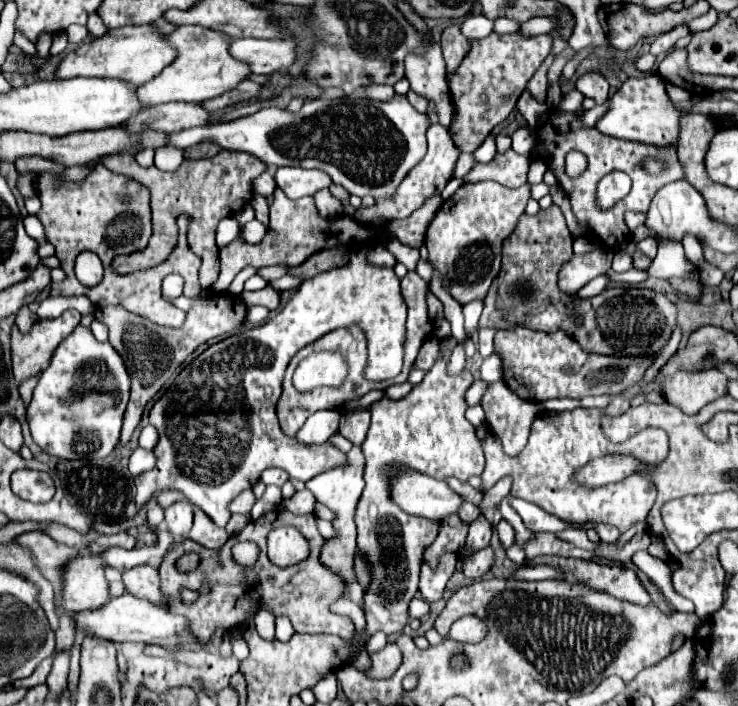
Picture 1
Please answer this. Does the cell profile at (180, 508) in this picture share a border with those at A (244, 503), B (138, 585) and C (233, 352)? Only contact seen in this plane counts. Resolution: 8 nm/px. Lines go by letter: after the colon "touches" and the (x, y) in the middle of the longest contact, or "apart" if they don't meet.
A: apart
B: apart
C: touches (189, 500)

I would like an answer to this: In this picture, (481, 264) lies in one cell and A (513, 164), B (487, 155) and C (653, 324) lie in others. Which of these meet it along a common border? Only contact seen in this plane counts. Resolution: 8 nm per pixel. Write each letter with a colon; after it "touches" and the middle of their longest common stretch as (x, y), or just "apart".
A: touches (497, 182)
B: apart
C: touches (501, 255)

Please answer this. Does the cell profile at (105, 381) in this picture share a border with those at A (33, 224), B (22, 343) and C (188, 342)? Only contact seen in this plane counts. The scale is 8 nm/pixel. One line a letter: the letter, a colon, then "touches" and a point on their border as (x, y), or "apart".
A: apart
B: touches (56, 347)
C: touches (129, 387)

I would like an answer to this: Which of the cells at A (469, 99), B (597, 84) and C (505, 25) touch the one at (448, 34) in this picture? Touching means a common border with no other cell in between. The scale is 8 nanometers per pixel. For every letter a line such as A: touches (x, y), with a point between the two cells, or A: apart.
A: touches (463, 59)
B: apart
C: apart

